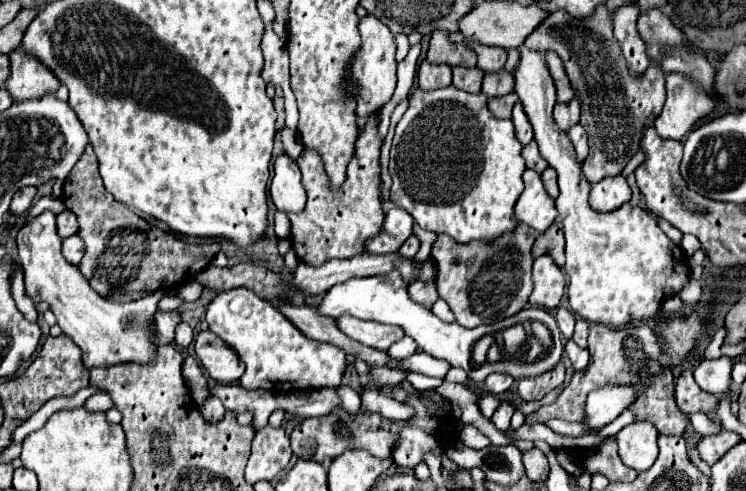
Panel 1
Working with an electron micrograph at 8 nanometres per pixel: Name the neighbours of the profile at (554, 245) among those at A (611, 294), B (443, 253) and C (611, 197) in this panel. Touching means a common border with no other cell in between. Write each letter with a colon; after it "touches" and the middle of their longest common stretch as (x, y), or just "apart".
A: touches (564, 240)
B: touches (532, 246)
C: apart

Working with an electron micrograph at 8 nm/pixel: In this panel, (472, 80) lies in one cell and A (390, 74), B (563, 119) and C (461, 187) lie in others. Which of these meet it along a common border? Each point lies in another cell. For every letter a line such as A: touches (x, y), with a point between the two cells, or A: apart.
A: apart
B: apart
C: touches (465, 89)

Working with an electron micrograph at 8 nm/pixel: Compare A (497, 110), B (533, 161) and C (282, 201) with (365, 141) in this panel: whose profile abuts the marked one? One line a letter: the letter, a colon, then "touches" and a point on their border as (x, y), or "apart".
A: apart
B: apart
C: touches (304, 189)

